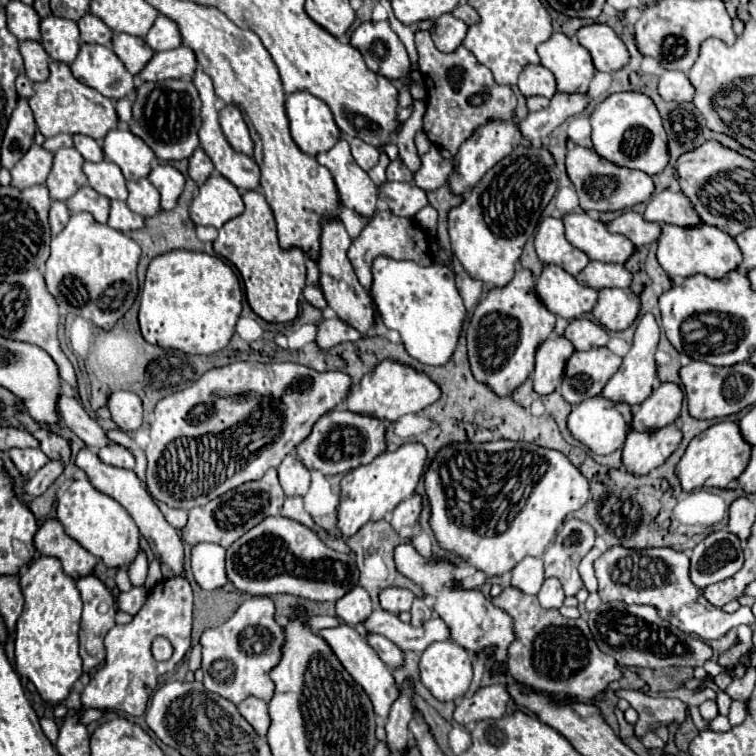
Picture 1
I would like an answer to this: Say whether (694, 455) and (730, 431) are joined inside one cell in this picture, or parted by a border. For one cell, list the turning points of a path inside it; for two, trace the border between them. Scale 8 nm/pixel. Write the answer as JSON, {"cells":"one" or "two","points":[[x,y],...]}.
{"cells":"one","points":[[691,453],[717,436]]}

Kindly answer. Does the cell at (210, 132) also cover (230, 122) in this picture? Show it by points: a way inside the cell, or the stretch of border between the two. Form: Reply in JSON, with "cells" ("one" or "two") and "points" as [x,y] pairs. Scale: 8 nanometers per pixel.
{"cells":"two","points":[[219,107],[218,120],[229,145],[235,151],[253,158]]}

